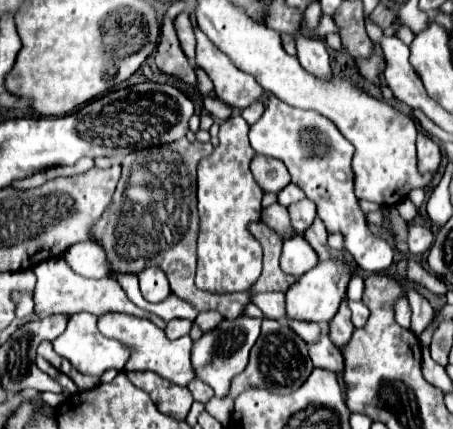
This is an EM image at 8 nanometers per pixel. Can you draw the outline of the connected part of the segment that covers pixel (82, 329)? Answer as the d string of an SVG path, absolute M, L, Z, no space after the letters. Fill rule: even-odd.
M78 312L68 320L68 328L52 342L56 354L60 354L62 358L66 358L78 372L82 374L90 374L90 376L102 376L104 370L114 368L114 370L124 370L126 362L128 362L128 352L124 350L124 346L120 342L114 342L106 336L102 336L98 332L96 326L96 316L88 314L88 312Z

